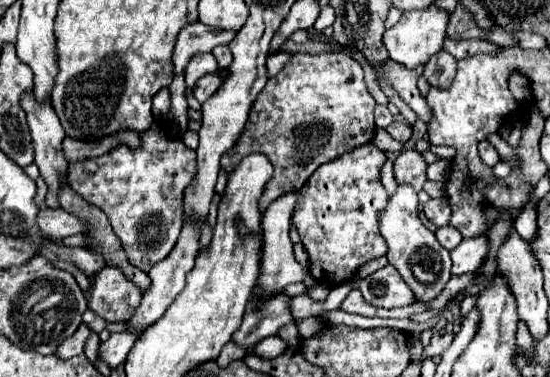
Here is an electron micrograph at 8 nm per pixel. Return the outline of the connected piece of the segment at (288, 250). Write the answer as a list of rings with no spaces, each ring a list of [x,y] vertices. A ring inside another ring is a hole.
[[[297,193],[281,195],[281,199],[275,199],[263,213],[261,229],[263,229],[263,251],[261,251],[261,273],[259,273],[259,287],[265,289],[265,297],[273,295],[275,291],[283,289],[289,283],[301,283],[307,277],[307,269],[299,265],[293,257],[293,243],[289,239],[289,227],[291,227],[291,215],[295,209]]]

